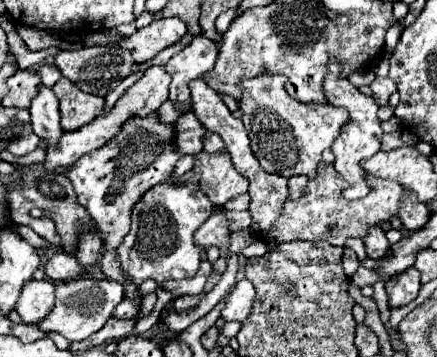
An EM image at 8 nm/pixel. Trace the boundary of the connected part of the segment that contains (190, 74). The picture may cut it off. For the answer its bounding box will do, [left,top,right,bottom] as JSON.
[166,35,218,103]

